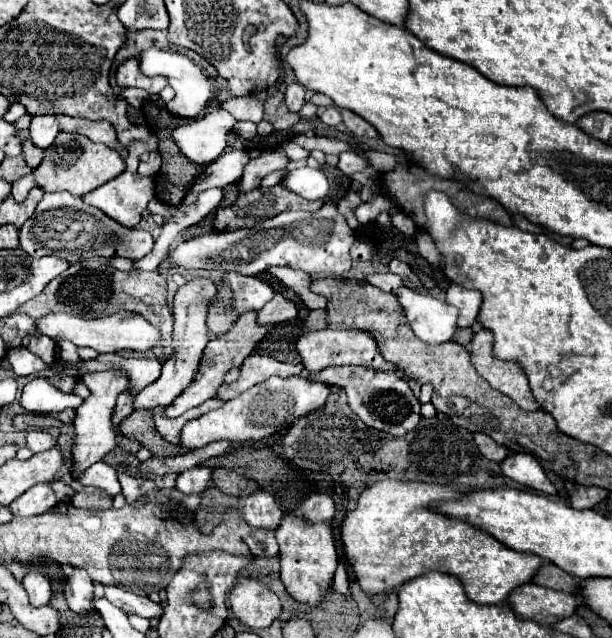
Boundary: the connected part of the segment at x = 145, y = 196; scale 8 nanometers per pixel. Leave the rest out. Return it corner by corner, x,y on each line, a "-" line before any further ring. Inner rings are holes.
134,141
128,148
128,157
125,160
127,165
122,175
110,179
108,183
104,183
102,187
90,191
86,197
82,197
88,205
94,205
98,209
102,209
108,217
114,217
114,221
118,221
120,225
126,225
126,227
136,227
140,223
140,217
142,217
142,211
146,209
148,201
154,197
154,181
152,177
142,177
138,175
136,167
140,164
140,156
147,152
146,146
140,141

